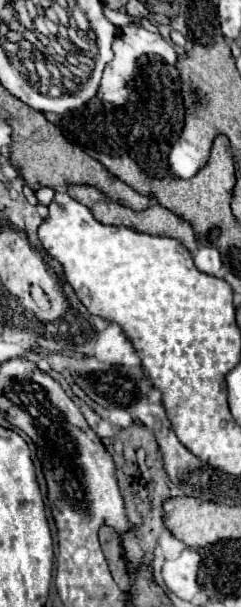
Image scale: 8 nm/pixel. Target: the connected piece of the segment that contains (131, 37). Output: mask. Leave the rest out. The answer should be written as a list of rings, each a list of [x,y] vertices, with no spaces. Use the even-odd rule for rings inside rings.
[[[126,25],[118,29],[118,39],[114,39],[112,43],[112,51],[114,57],[112,61],[106,65],[104,75],[102,75],[102,99],[110,105],[124,105],[124,99],[128,95],[128,83],[132,79],[132,71],[134,71],[134,61],[138,59],[138,55],[162,55],[166,59],[166,63],[174,65],[176,63],[176,51],[170,39],[162,37],[160,33],[152,33],[140,25]]]

